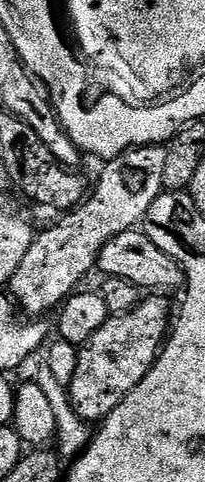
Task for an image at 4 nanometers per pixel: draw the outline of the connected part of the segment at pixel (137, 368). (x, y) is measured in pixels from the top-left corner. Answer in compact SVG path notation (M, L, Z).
M151 294L140 299L139 304L131 312L120 316L108 315L105 326L101 326L101 330L97 330L97 334L93 334L93 338L88 344L78 349L77 372L73 375L69 393L71 405L82 420L102 422L109 414L113 414L113 410L117 410L117 406L121 406L123 399L143 381L145 374L149 374L149 370L159 359L160 351L169 336L169 325L173 320L171 304L167 300L170 299L166 295Z

